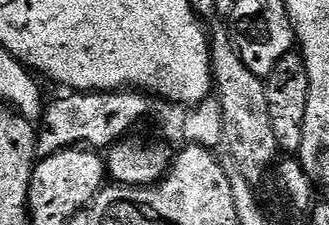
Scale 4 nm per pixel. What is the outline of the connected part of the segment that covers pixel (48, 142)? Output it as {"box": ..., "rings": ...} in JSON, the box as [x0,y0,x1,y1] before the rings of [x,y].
{"box":[38,91,146,155],"rings":[[[116,91],[114,93],[72,92],[63,95],[60,101],[46,106],[38,130],[38,152],[43,155],[60,153],[63,149],[87,146],[95,151],[103,151],[124,140],[135,124],[143,121],[146,105],[143,91]]]}

